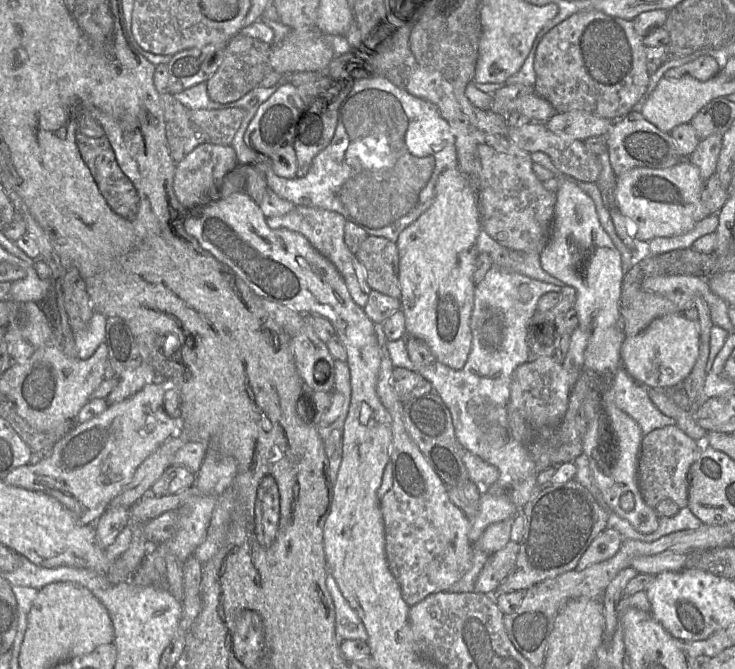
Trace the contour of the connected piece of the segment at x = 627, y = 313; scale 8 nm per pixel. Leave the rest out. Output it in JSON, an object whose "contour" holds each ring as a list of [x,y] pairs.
{"contour":[[[641,289],[627,307],[621,307],[623,331],[626,337],[637,335],[654,319],[678,312],[678,307],[666,297]]]}

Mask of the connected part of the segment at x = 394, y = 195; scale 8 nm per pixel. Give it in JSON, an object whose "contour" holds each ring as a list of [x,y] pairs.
{"contour":[[[386,75],[358,81],[355,91],[342,109],[337,137],[333,145],[316,158],[304,178],[293,179],[277,175],[272,168],[270,157],[244,140],[244,133],[259,107],[255,98],[252,99],[252,90],[236,101],[220,103],[210,99],[206,85],[206,82],[200,82],[173,95],[190,109],[231,107],[244,109],[245,115],[232,141],[238,154],[238,161],[251,165],[265,178],[268,188],[282,199],[295,206],[319,208],[339,213],[347,221],[362,228],[368,236],[384,237],[396,243],[401,232],[431,206],[439,175],[446,169],[458,167],[455,137],[448,123],[440,115],[438,108],[427,100],[411,95],[400,83]]]}

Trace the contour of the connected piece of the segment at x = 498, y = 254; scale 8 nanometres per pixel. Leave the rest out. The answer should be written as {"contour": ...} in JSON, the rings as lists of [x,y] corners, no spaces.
{"contour":[[[483,228],[477,238],[477,250],[479,254],[487,253],[493,264],[501,269],[514,271],[555,286],[566,286],[562,281],[543,270],[540,264],[540,254],[518,252],[503,247],[493,240]]]}

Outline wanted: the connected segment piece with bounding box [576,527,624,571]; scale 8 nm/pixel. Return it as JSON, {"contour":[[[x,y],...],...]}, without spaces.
{"contour":[[[607,527],[583,553],[577,563],[576,570],[581,571],[591,565],[610,559],[618,552],[623,540],[618,531]]]}

